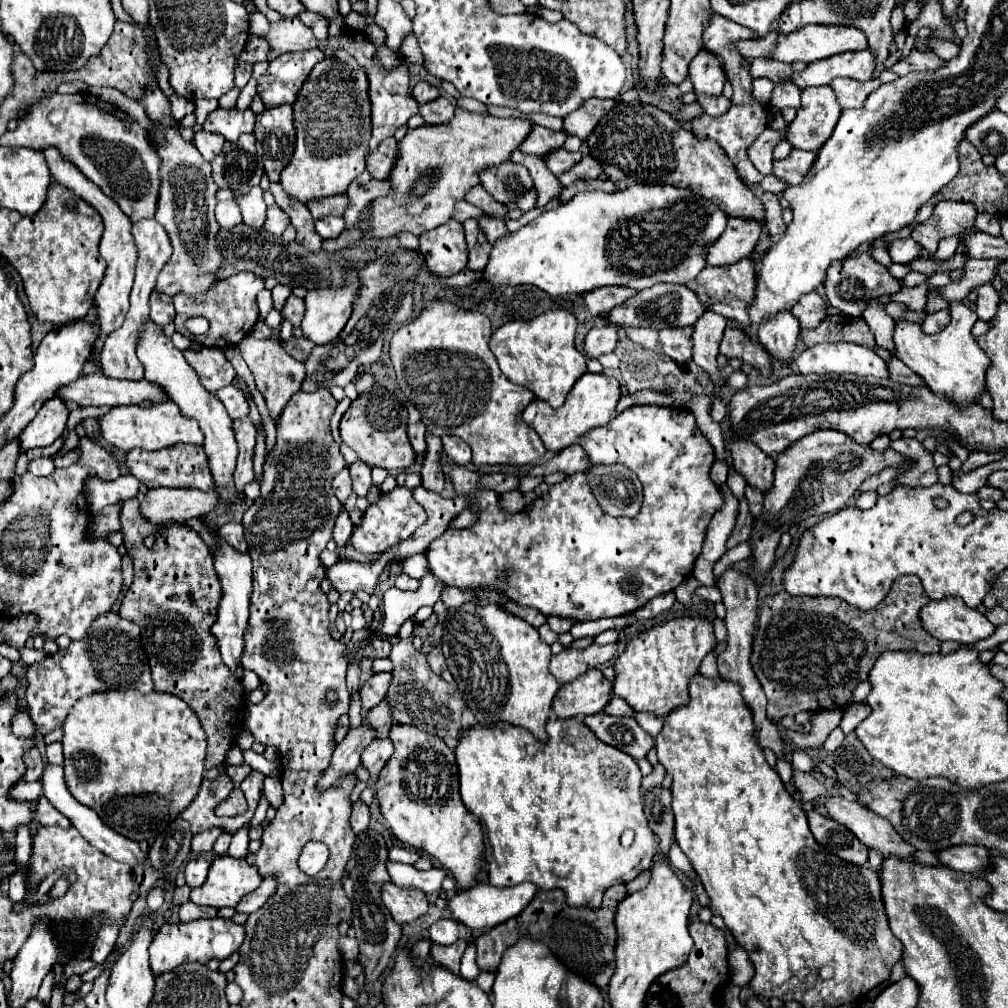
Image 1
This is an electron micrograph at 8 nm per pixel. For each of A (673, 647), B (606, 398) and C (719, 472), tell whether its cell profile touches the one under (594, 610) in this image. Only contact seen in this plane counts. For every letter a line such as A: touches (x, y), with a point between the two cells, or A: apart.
A: apart
B: touches (595, 428)
C: touches (710, 478)

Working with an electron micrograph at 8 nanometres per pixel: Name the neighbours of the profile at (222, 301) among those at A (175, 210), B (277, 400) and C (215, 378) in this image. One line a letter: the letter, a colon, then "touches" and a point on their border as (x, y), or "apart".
A: touches (195, 295)
B: touches (242, 338)
C: touches (213, 347)

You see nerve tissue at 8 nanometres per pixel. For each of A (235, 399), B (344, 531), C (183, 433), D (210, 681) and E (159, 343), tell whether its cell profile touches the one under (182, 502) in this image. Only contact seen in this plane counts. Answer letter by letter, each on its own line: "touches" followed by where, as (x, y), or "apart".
A: apart
B: apart
C: apart
D: touches (155, 523)
E: touches (217, 495)

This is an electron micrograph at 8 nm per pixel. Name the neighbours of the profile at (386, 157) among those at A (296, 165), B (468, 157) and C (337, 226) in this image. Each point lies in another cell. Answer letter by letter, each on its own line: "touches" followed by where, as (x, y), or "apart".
A: touches (365, 160)
B: touches (395, 161)
C: apart

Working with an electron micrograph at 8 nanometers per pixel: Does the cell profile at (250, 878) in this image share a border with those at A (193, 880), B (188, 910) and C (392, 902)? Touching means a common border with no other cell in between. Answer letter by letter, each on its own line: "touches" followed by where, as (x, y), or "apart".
A: touches (205, 879)
B: touches (204, 905)
C: apart

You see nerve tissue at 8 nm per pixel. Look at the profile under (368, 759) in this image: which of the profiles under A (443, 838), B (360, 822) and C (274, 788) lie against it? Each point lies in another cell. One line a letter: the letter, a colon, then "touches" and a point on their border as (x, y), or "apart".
A: touches (389, 757)
B: apart
C: apart

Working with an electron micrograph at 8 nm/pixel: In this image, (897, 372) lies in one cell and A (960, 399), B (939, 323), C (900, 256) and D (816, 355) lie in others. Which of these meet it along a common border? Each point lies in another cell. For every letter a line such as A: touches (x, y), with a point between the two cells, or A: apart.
A: touches (910, 368)
B: apart
C: apart
D: touches (886, 369)

